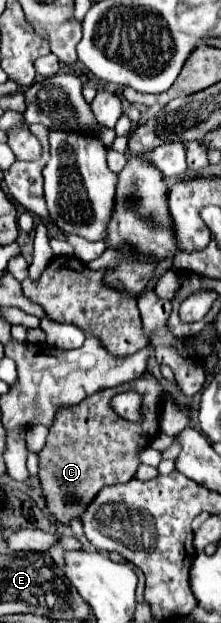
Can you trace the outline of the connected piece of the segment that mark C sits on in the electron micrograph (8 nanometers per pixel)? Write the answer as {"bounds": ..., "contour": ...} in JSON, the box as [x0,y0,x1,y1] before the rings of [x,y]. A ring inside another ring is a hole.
{"bounds":[38,372,164,526],"contour":[[[144,372],[142,378],[100,390],[98,394],[84,398],[78,406],[70,406],[70,410],[58,410],[46,444],[38,452],[38,480],[46,506],[58,522],[68,526],[70,520],[80,520],[80,514],[86,512],[88,502],[96,498],[102,486],[120,484],[134,478],[140,465],[138,454],[148,448],[160,430],[160,414],[164,404],[162,392],[160,380],[150,372]],[[131,390],[142,394],[142,422],[126,422],[124,418],[118,418],[110,406],[110,398],[114,394]]]}

